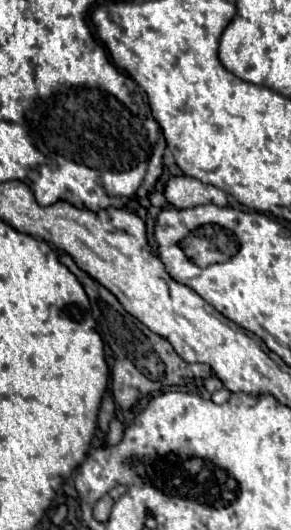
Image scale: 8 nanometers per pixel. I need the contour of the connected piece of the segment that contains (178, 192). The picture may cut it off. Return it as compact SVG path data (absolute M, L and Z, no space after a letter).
M190 176L170 178L164 196L174 208L194 208L210 202L216 206L228 206L228 196L220 188L204 184Z

